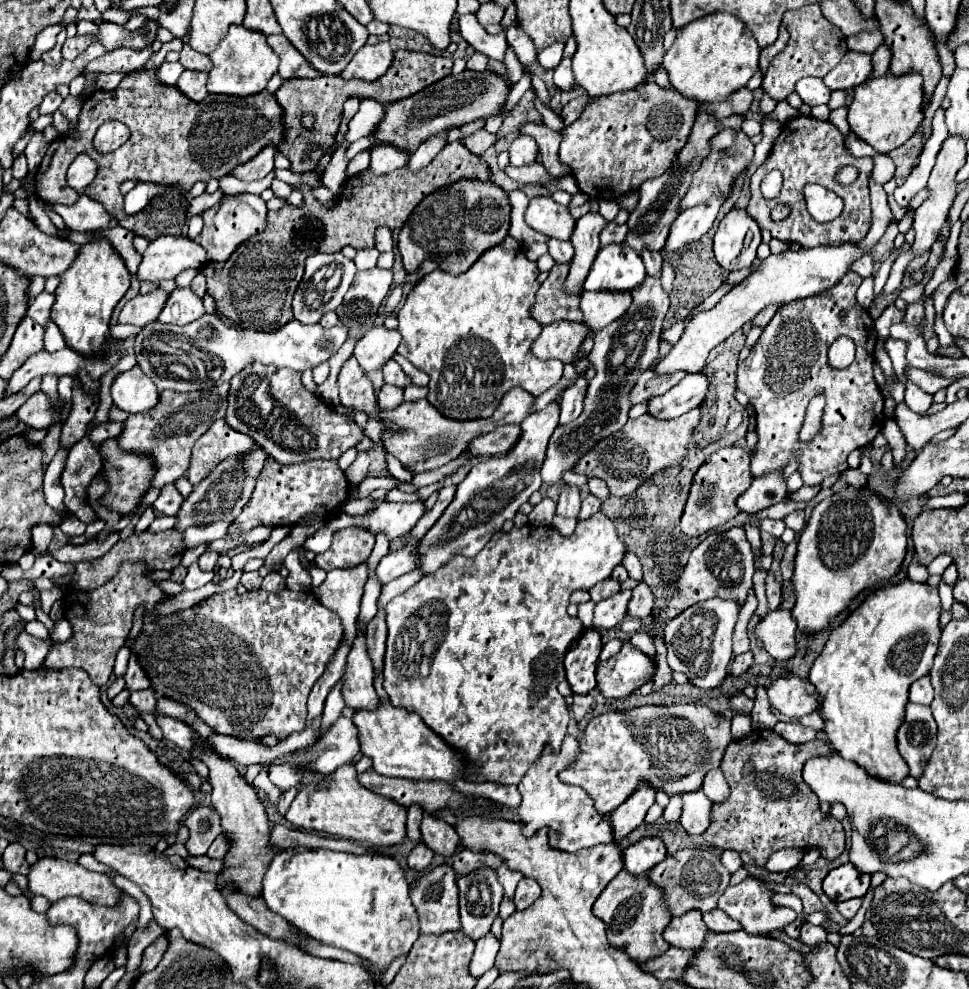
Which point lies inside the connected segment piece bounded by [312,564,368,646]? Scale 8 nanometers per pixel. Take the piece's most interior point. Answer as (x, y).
(341, 592)

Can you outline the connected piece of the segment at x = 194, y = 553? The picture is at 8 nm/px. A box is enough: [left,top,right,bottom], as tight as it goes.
[181,543,208,568]

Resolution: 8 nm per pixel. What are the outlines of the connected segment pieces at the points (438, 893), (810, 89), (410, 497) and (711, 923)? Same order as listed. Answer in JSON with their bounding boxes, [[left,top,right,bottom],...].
[[410,864,460,934],[796,78,830,106],[387,490,422,502],[704,908,742,932]]

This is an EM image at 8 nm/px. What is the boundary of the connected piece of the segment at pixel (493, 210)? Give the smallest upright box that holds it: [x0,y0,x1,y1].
[398,178,510,274]

